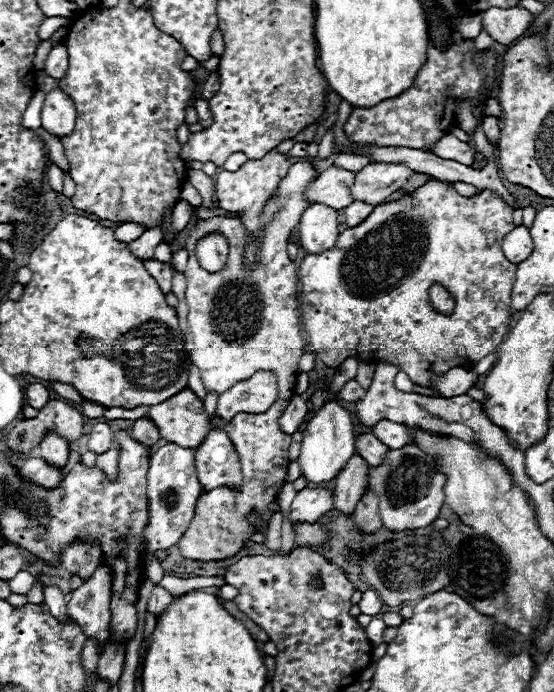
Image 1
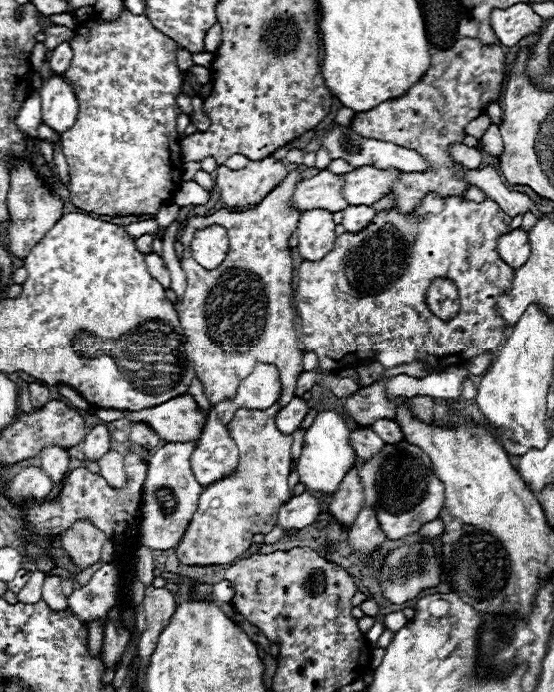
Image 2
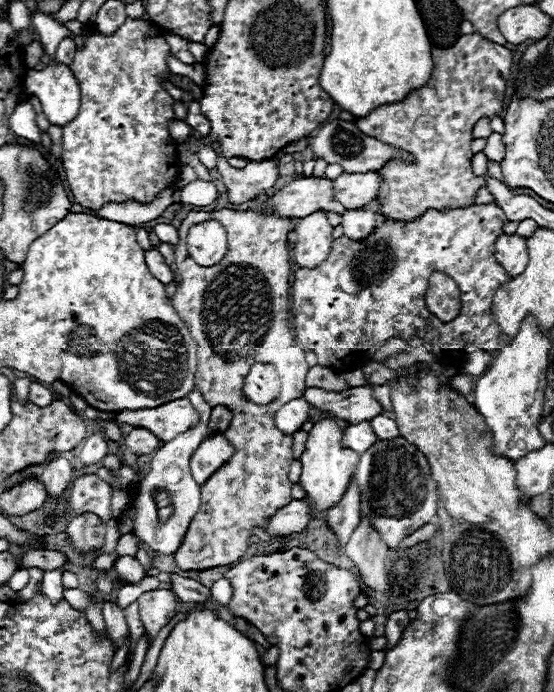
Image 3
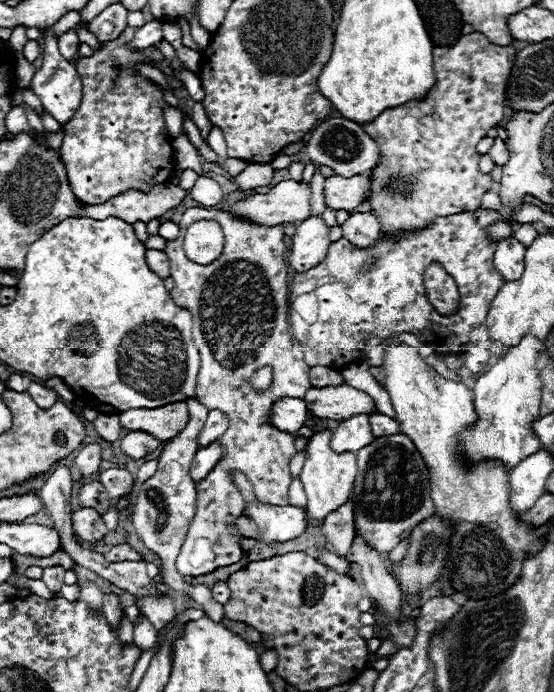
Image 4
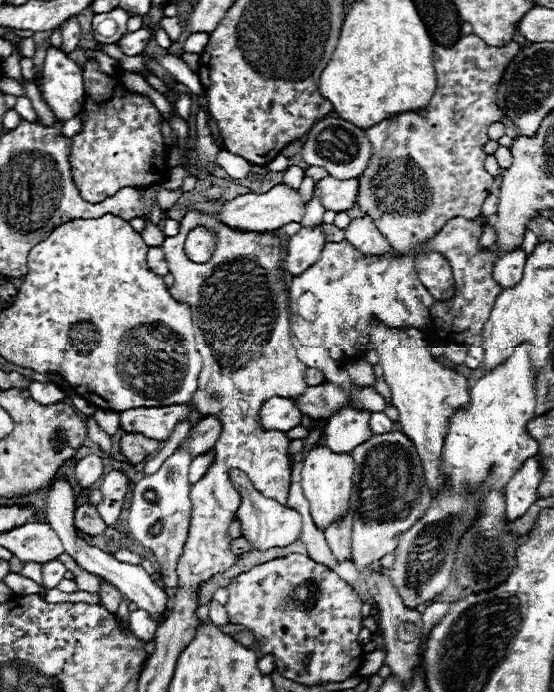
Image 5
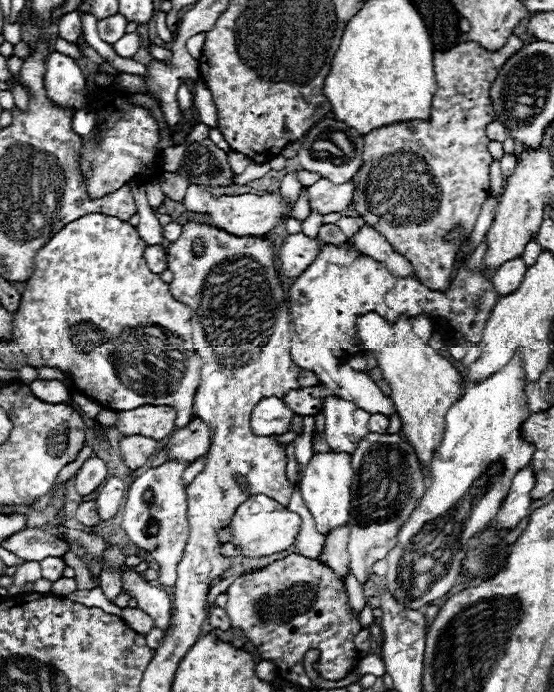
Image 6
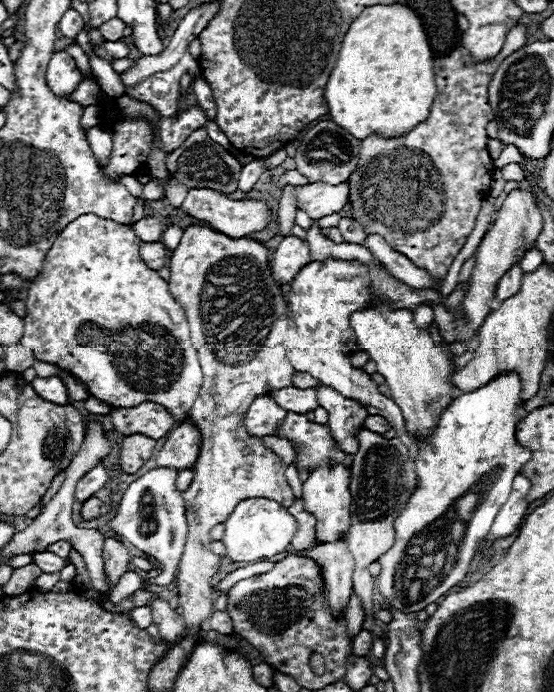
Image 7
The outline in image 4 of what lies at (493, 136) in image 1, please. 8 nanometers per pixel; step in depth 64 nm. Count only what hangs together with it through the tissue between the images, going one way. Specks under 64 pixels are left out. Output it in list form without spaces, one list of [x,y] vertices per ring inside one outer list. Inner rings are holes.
[[[494,138],[494,144],[492,144],[492,148],[488,150],[488,156],[490,156],[496,164],[500,164],[500,166],[504,166],[504,164],[508,162],[508,150],[506,150],[502,138]]]

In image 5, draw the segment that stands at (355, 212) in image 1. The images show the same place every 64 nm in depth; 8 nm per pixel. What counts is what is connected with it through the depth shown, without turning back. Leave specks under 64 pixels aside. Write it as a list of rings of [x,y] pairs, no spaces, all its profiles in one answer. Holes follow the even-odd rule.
[[[370,216],[354,218],[348,224],[348,228],[344,230],[344,234],[346,234],[346,240],[356,250],[360,250],[362,254],[384,254],[384,252],[392,252],[392,246],[378,232],[378,228],[374,226],[374,220]]]

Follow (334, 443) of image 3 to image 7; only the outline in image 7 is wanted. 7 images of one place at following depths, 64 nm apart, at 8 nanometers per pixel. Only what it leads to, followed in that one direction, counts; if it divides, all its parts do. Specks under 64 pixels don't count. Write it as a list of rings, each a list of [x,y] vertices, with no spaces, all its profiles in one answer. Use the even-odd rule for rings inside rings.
[[[342,464],[314,468],[312,472],[308,472],[308,478],[304,480],[302,502],[304,508],[316,516],[316,538],[320,542],[334,542],[338,540],[340,534],[346,534],[350,528],[350,504],[352,504],[352,494],[348,488],[350,480],[352,472]]]

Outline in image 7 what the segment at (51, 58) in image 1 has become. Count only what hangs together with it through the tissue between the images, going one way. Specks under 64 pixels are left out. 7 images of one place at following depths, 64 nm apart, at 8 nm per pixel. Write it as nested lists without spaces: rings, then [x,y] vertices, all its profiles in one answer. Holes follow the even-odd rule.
[[[70,8],[70,10],[66,10],[64,16],[60,18],[58,28],[60,28],[62,36],[66,36],[66,38],[76,38],[78,32],[82,30],[82,18],[78,18],[76,10]]]

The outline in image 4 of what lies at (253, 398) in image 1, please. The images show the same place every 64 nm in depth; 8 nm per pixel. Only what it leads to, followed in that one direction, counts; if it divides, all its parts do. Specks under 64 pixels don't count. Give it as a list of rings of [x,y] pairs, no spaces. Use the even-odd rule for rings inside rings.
[[[264,366],[262,370],[256,370],[250,376],[250,386],[254,386],[254,390],[268,390],[272,384],[272,370],[268,366]],[[220,410],[208,412],[206,424],[204,424],[202,432],[200,432],[200,448],[202,448],[202,446],[208,446],[208,444],[214,442],[214,440],[218,440],[218,438],[226,432],[226,426],[228,426],[226,414],[222,414]]]

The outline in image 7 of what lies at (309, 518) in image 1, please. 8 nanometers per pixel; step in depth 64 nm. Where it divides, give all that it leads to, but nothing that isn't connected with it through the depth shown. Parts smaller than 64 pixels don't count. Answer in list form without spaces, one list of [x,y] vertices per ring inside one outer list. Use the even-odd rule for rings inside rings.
[[[248,498],[234,508],[234,512],[228,516],[224,526],[226,526],[226,532],[222,542],[226,544],[226,550],[228,550],[226,558],[234,562],[256,562],[260,558],[270,558],[274,554],[284,552],[298,530],[298,520],[274,500]]]

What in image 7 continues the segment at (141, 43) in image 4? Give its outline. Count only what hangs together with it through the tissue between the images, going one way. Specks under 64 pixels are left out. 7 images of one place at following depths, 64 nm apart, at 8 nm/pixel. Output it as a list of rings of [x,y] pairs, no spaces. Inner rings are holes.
[[[122,38],[122,40],[118,40],[118,42],[106,42],[102,48],[94,46],[94,52],[100,54],[102,58],[106,58],[106,60],[108,60],[110,56],[114,56],[114,58],[126,58],[126,56],[130,54],[130,40]]]

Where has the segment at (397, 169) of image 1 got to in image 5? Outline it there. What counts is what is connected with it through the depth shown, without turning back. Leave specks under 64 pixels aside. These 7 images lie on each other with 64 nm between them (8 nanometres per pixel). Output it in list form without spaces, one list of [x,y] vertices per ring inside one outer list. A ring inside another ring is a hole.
[[[326,176],[318,182],[318,186],[320,186],[320,192],[322,192],[322,206],[326,210],[346,212],[356,204],[360,182],[358,182],[358,178],[336,180],[336,178]]]

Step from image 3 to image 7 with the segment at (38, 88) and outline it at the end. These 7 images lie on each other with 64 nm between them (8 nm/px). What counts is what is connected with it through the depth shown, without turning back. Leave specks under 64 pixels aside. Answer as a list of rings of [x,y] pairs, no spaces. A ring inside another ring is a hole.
[[[54,52],[46,68],[46,84],[60,98],[68,98],[84,80],[74,58],[66,52]]]

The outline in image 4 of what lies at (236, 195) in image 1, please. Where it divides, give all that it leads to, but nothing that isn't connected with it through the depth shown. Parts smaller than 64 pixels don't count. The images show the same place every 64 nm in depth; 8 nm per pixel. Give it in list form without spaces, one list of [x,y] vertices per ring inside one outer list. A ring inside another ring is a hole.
[[[214,126],[212,130],[210,130],[210,134],[208,134],[208,146],[216,152],[216,156],[218,156],[218,160],[216,160],[216,164],[220,166],[220,168],[224,168],[224,160],[226,160],[226,156],[224,156],[224,136],[222,136],[222,132]],[[266,162],[266,164],[248,164],[244,172],[240,172],[238,176],[232,176],[232,182],[240,188],[238,192],[246,196],[254,188],[272,184],[272,178],[274,178],[272,162]]]

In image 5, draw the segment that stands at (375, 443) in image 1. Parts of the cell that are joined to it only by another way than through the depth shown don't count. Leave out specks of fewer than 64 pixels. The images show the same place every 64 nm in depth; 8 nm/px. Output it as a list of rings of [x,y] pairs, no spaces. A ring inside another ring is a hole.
[[[342,408],[328,420],[326,428],[326,446],[336,452],[352,452],[358,448],[366,438],[370,438],[370,412],[354,410],[354,408]]]

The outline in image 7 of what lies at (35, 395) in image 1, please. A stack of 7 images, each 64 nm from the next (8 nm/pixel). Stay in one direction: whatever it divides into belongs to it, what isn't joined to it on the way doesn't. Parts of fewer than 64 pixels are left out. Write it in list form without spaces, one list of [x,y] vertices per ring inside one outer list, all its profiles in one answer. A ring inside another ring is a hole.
[[[36,376],[32,380],[32,388],[46,402],[54,402],[54,404],[68,404],[70,402],[68,390],[58,376],[52,376],[52,378],[38,378]]]

